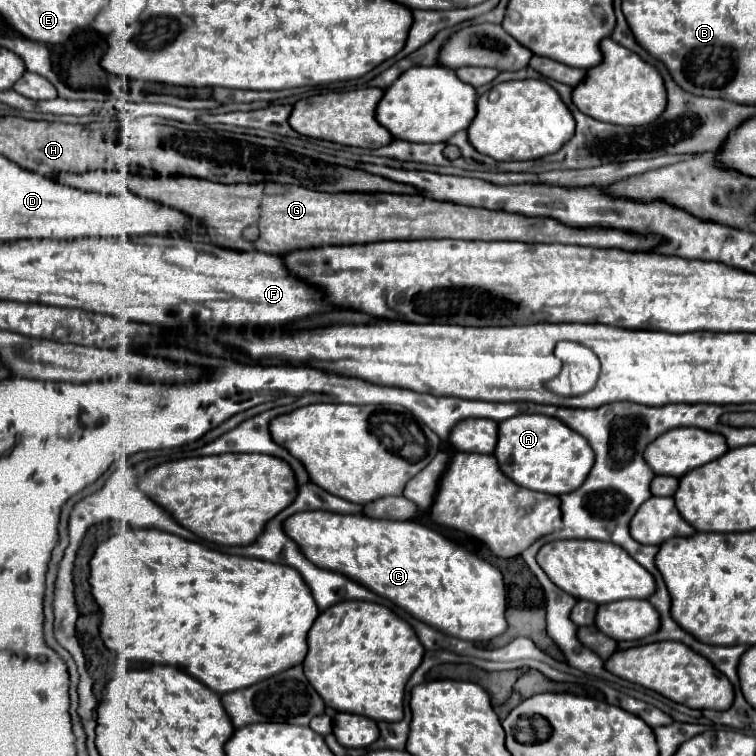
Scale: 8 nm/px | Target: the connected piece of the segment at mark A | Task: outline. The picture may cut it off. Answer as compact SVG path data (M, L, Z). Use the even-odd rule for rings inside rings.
M515 415L499 423L499 443L495 449L501 471L521 487L563 495L575 491L587 479L595 453L577 431L565 427L563 421L549 415Z

